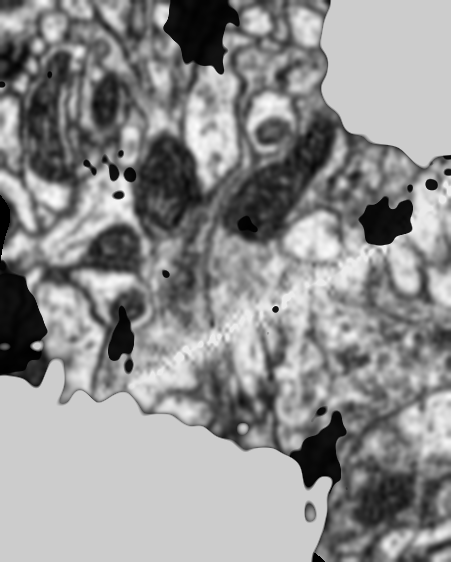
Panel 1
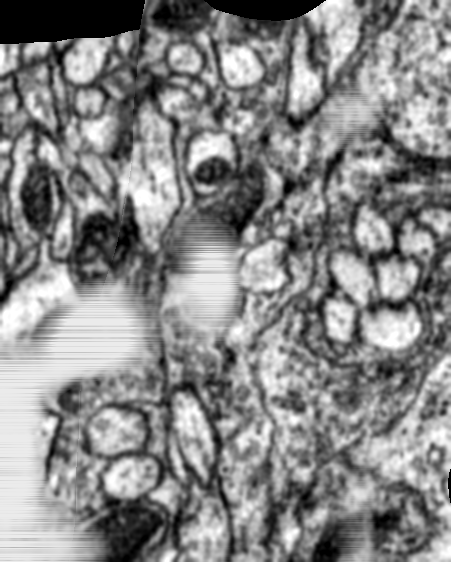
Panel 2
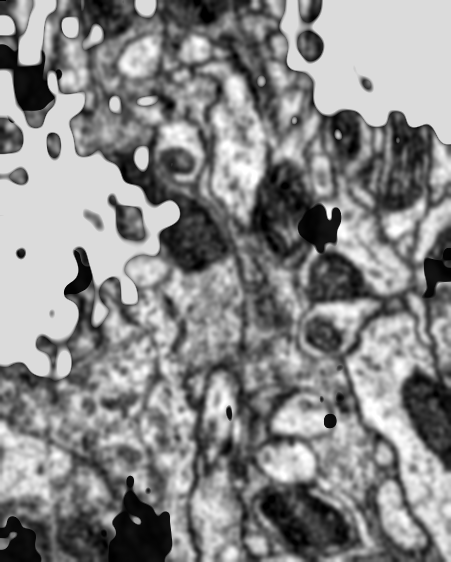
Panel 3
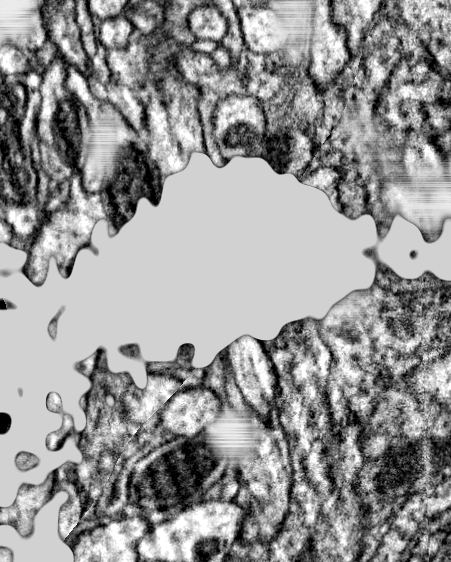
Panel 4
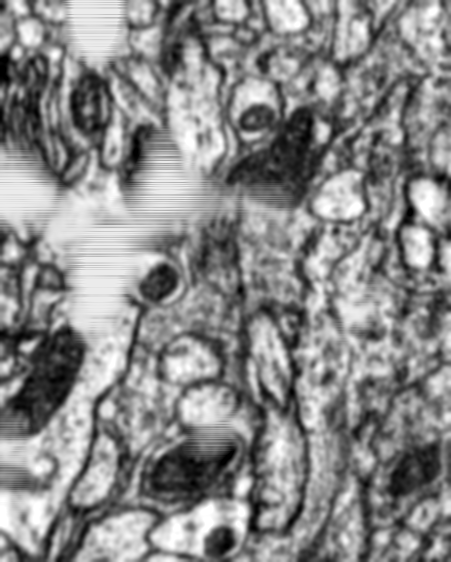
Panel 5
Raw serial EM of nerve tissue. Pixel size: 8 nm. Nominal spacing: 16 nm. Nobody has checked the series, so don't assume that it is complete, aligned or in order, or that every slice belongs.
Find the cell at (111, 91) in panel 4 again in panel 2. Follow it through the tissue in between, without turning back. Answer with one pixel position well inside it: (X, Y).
(91, 165)

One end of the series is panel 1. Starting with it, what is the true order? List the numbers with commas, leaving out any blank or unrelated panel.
1, 3, 5, 2, 4

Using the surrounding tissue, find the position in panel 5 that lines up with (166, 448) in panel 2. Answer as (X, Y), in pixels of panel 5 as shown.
(244, 375)

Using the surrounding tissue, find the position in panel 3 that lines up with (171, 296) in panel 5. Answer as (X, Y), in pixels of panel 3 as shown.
(311, 349)

